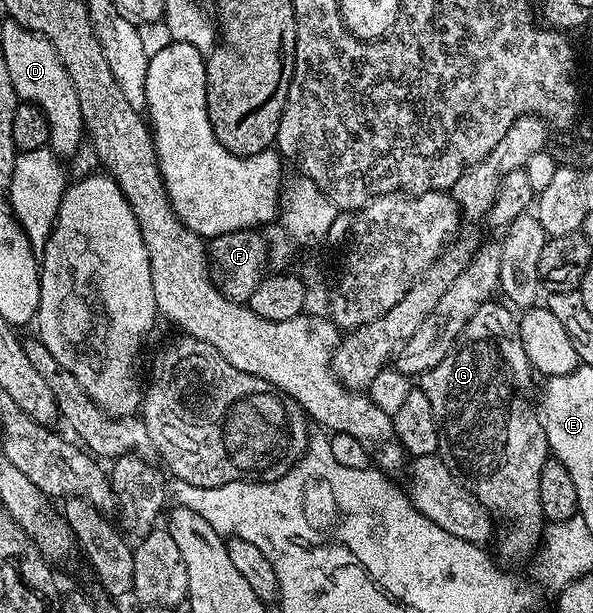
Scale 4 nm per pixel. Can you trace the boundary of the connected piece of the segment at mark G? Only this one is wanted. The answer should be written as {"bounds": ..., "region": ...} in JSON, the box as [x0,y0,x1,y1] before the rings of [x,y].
{"bounds":[419,299,551,560],"region":[[[496,299],[489,300],[476,311],[475,316],[467,322],[461,337],[457,339],[457,345],[450,350],[447,354],[447,358],[443,358],[443,362],[439,362],[439,366],[435,366],[432,370],[426,372],[424,376],[420,377],[419,386],[427,394],[427,398],[431,398],[431,410],[435,410],[435,422],[439,430],[439,455],[441,459],[444,460],[446,466],[453,471],[453,475],[460,480],[462,486],[464,486],[489,513],[496,517],[498,521],[501,519],[509,523],[502,532],[500,529],[499,535],[495,540],[495,545],[497,544],[498,550],[501,551],[507,559],[521,560],[528,552],[529,555],[536,553],[543,539],[543,521],[545,520],[545,515],[543,514],[543,506],[539,502],[539,476],[543,474],[543,466],[545,463],[551,459],[551,453],[549,451],[545,428],[541,425],[541,417],[538,409],[535,407],[535,392],[533,396],[533,380],[535,381],[535,373],[533,369],[530,368],[529,359],[523,350],[521,325],[512,307],[506,306],[504,303],[501,303],[502,305],[497,303],[498,301]]]}

